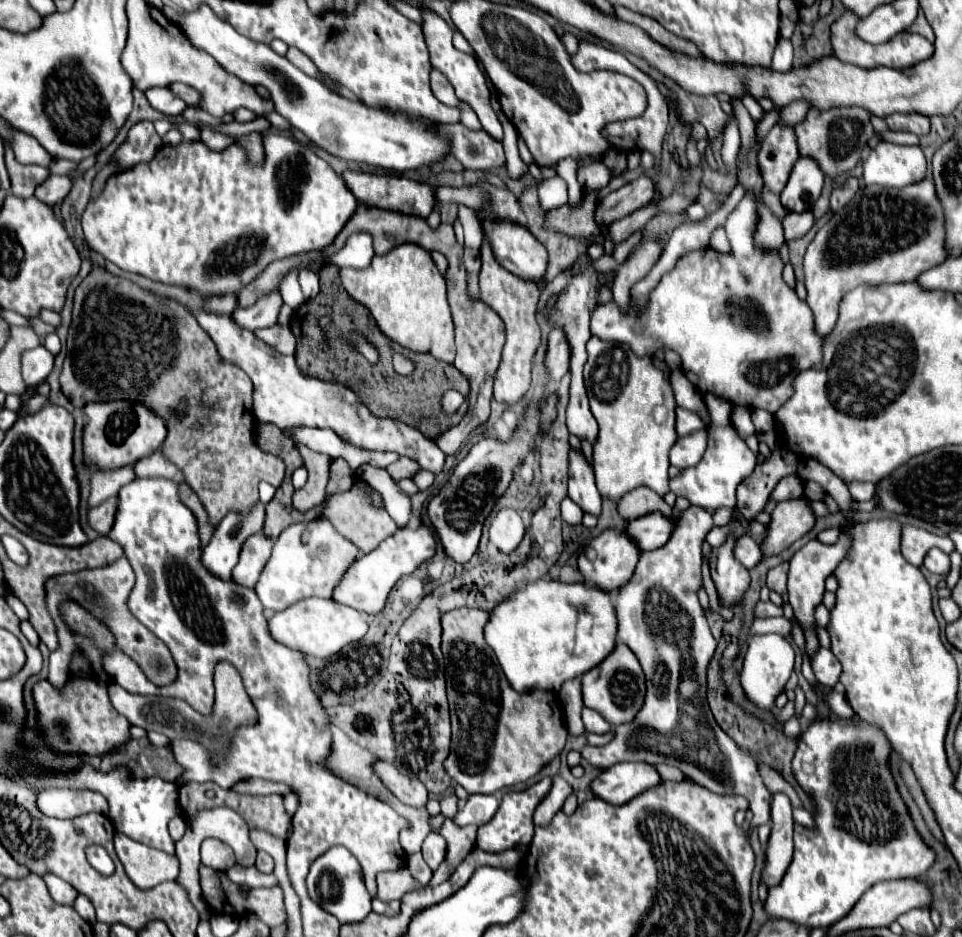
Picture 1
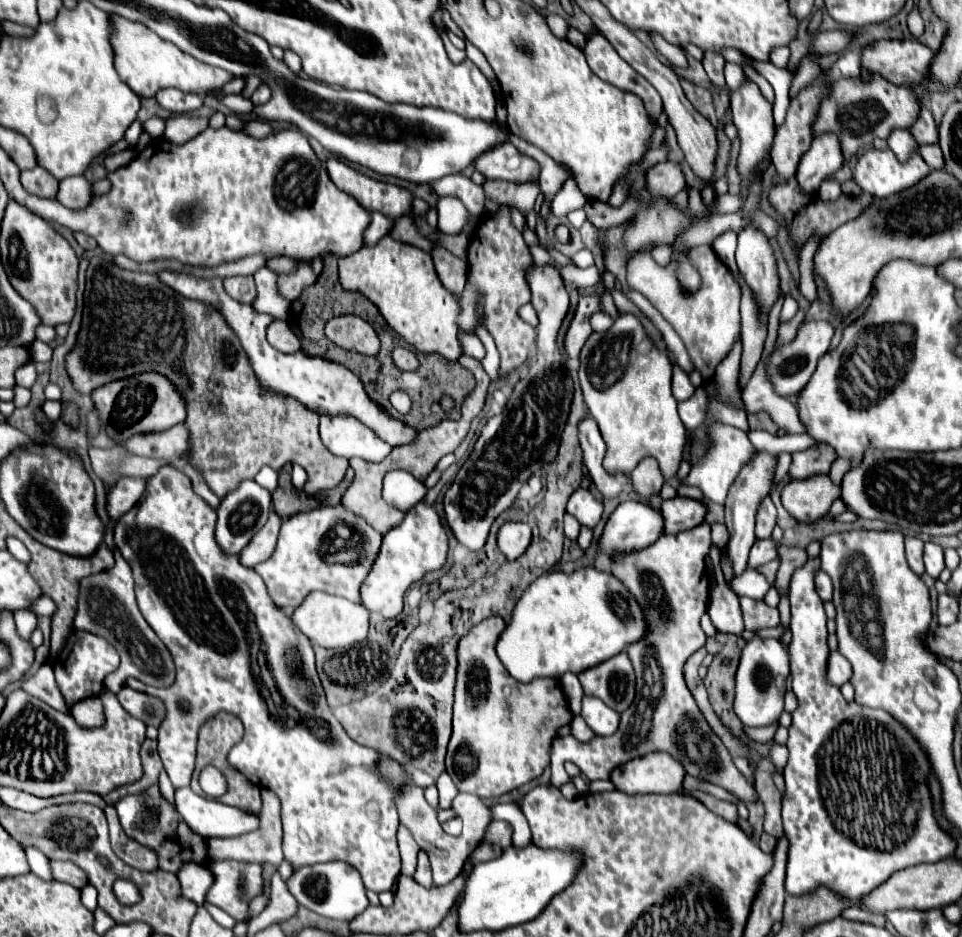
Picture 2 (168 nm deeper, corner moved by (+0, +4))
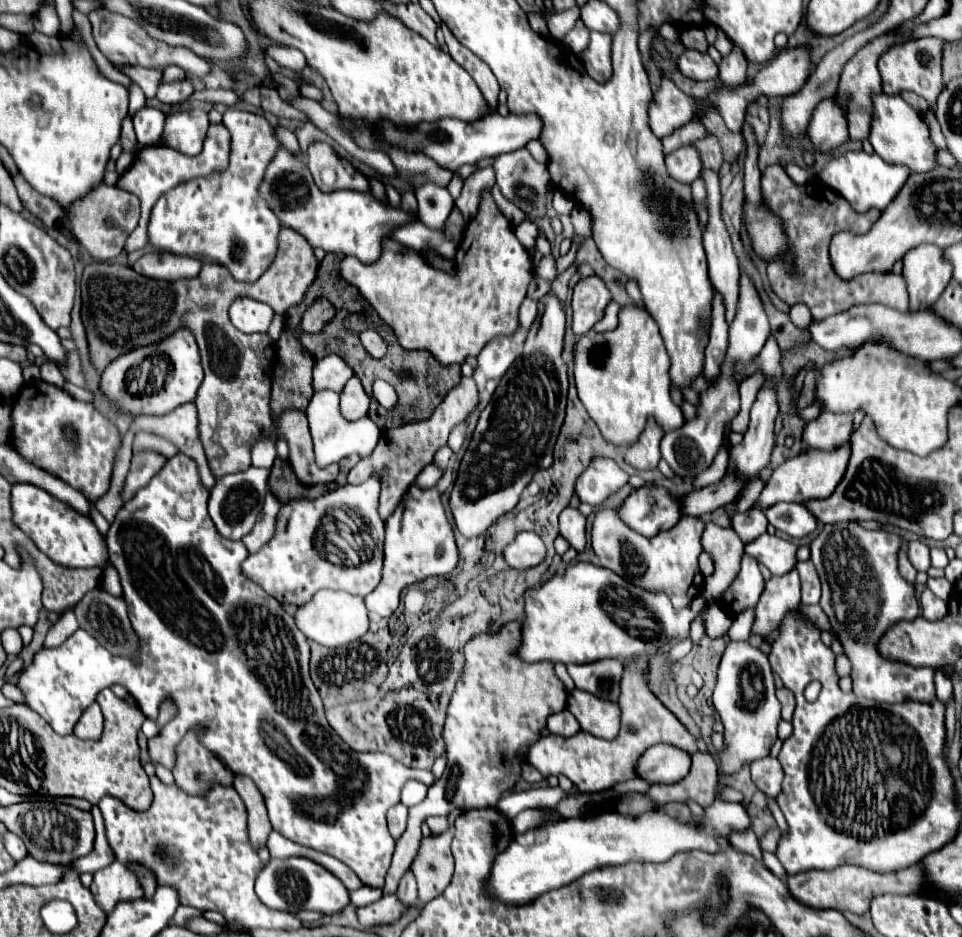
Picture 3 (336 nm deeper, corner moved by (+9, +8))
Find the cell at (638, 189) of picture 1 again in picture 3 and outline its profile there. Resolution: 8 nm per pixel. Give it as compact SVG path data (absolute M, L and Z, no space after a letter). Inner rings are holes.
M682 146L666 154L666 170L676 182L692 184L702 172L702 162L692 146Z

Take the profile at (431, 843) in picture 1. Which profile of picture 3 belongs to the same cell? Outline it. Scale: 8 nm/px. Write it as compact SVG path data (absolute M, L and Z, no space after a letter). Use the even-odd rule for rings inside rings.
M406 870L406 874L400 880L396 894L406 906L414 906L418 902L418 886L416 886L416 878L414 878L412 870Z

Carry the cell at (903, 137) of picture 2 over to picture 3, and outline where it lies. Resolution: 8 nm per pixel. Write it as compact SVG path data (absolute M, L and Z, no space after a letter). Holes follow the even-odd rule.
M876 94L874 98L874 118L872 118L872 130L870 130L870 144L874 146L874 152L890 164L904 164L912 172L926 172L936 166L934 154L936 146L928 138L928 128L922 122L922 116L910 108L900 96L896 102L894 96L888 94Z

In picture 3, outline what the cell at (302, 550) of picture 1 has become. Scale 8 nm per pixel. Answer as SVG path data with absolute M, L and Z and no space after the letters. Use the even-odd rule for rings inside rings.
M368 478L366 482L358 486L342 486L338 490L332 490L316 500L300 498L294 502L282 504L276 520L276 532L272 540L262 546L256 554L250 554L242 570L246 576L250 576L256 584L260 584L270 596L274 596L280 604L296 604L302 606L306 604L318 590L330 588L330 590L344 590L354 596L366 596L374 586L380 582L380 570L382 570L382 542L384 542L384 522L378 518L378 492L380 492L380 482L376 478ZM332 508L350 508L360 514L360 518L366 522L370 528L370 536L376 542L374 548L374 558L368 562L362 562L360 566L336 566L322 558L316 548L314 548L314 534L326 516L328 510Z

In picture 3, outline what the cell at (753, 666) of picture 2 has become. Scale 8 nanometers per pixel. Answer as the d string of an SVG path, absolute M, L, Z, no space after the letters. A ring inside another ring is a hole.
M730 642L718 670L718 684L714 688L714 706L724 724L726 748L720 752L722 770L734 774L742 764L750 764L758 758L768 756L770 746L774 744L776 726L780 722L780 702L776 698L774 674L768 662L768 656L750 646L748 642Z

